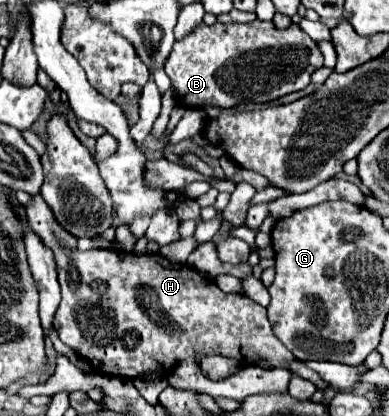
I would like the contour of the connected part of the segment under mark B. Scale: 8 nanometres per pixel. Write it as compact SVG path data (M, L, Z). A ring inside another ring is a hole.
M261 19L251 23L215 23L213 27L201 23L191 35L173 45L169 57L171 59L165 63L165 73L175 89L175 103L191 109L205 105L231 109L241 103L269 103L287 93L305 89L311 73L323 67L323 55L317 43L313 43L313 39L309 39L309 35L305 35L297 23L291 23L287 29L277 29L273 21Z

